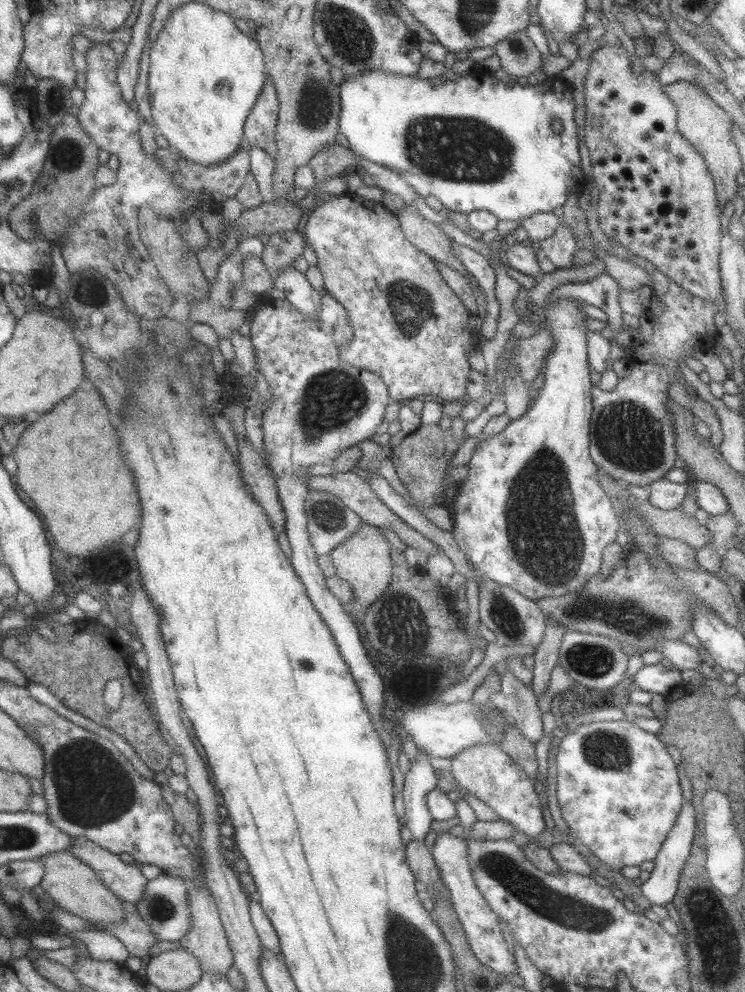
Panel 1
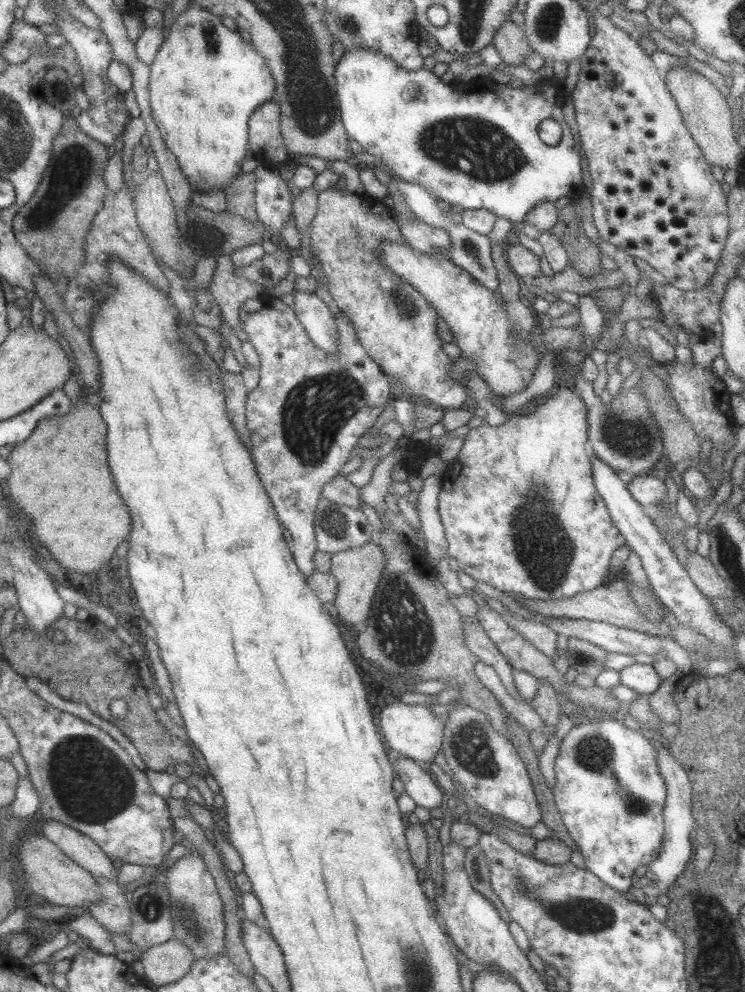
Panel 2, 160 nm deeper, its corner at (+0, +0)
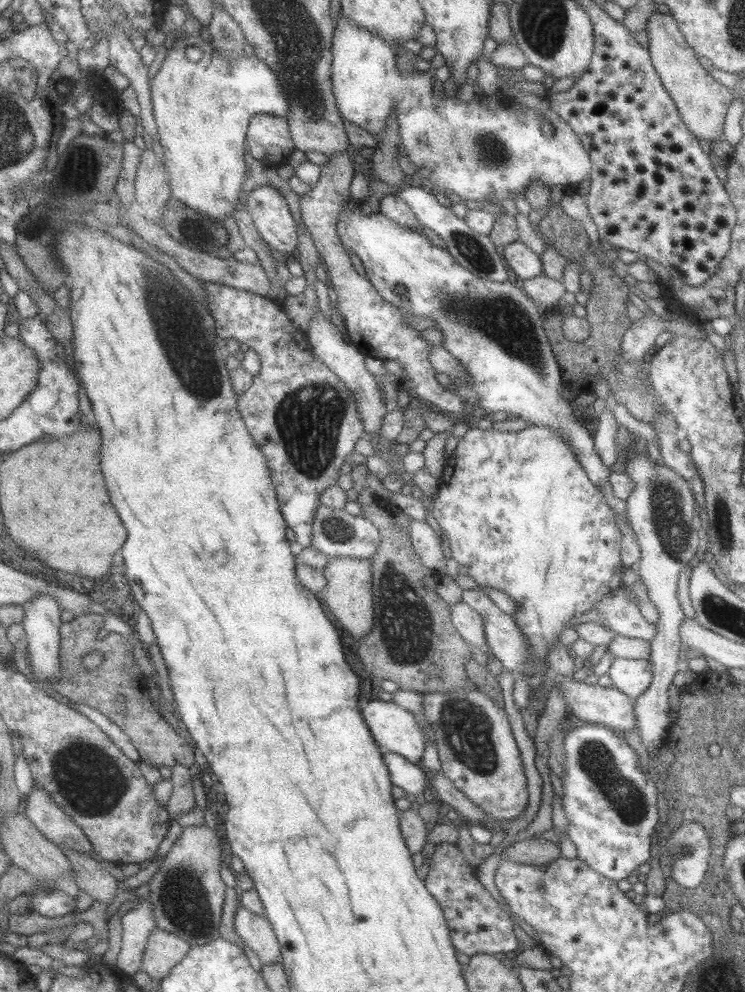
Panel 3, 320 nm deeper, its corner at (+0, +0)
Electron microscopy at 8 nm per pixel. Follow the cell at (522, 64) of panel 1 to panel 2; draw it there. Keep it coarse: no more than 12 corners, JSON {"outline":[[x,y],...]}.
{"outline":[[510,20],[490,43],[511,69],[533,53],[523,31]]}

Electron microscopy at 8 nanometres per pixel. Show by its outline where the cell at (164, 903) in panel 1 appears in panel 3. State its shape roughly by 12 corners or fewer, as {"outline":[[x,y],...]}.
{"outline":[[148,894],[120,919],[116,968],[140,970],[148,932],[156,927]]}

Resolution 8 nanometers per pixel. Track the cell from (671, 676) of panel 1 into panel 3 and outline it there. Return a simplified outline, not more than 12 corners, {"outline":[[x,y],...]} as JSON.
{"outline":[[613,657],[611,687],[633,700],[649,687],[646,659]]}

